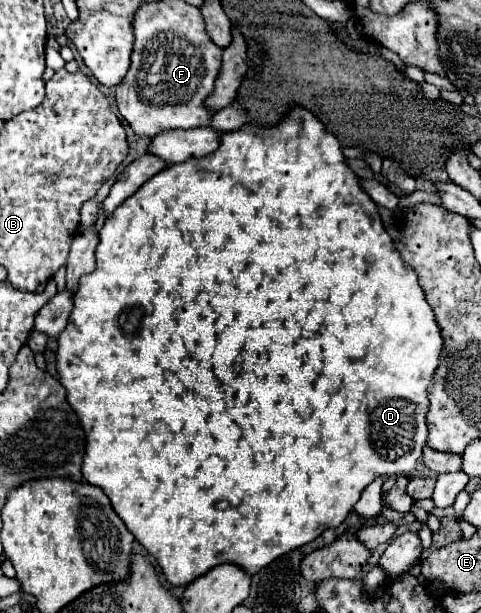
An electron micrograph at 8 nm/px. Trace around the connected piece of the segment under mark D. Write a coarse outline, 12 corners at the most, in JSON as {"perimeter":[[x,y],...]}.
{"perimeter":[[295,106],[117,206],[57,370],[175,586],[417,468],[443,336]]}

